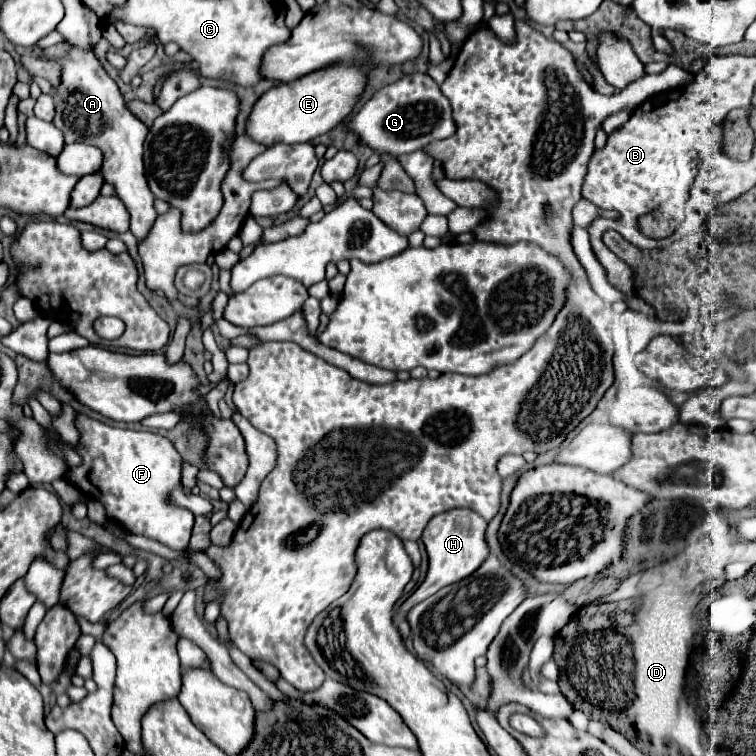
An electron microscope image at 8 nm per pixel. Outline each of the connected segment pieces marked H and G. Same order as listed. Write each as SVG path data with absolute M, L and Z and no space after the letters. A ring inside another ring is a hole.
M468 508L448 510L444 514L434 516L428 522L428 526L424 528L424 536L422 536L422 542L426 546L428 560L430 560L428 572L426 572L424 582L402 602L402 606L396 612L396 620L406 618L406 614L418 602L436 594L444 586L450 586L450 584L456 584L458 580L468 578L470 574L474 574L484 564L484 560L488 558L488 546L484 542L484 530L486 530L486 520Z
M420 72L406 74L400 80L374 92L374 96L352 118L350 128L370 148L378 152L390 152L394 156L402 156L424 148L430 142L450 138L458 130L452 118L450 100L442 94L440 86L428 74Z

